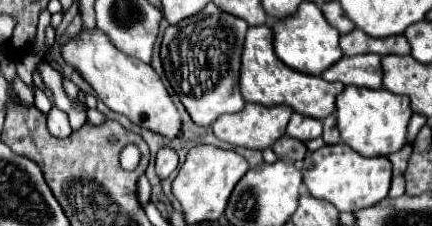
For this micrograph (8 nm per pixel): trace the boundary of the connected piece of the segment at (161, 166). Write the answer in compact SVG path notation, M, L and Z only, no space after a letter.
M161 148L157 152L157 158L155 158L155 170L157 170L157 176L159 178L167 178L179 164L179 158L175 154L175 150L171 148Z

